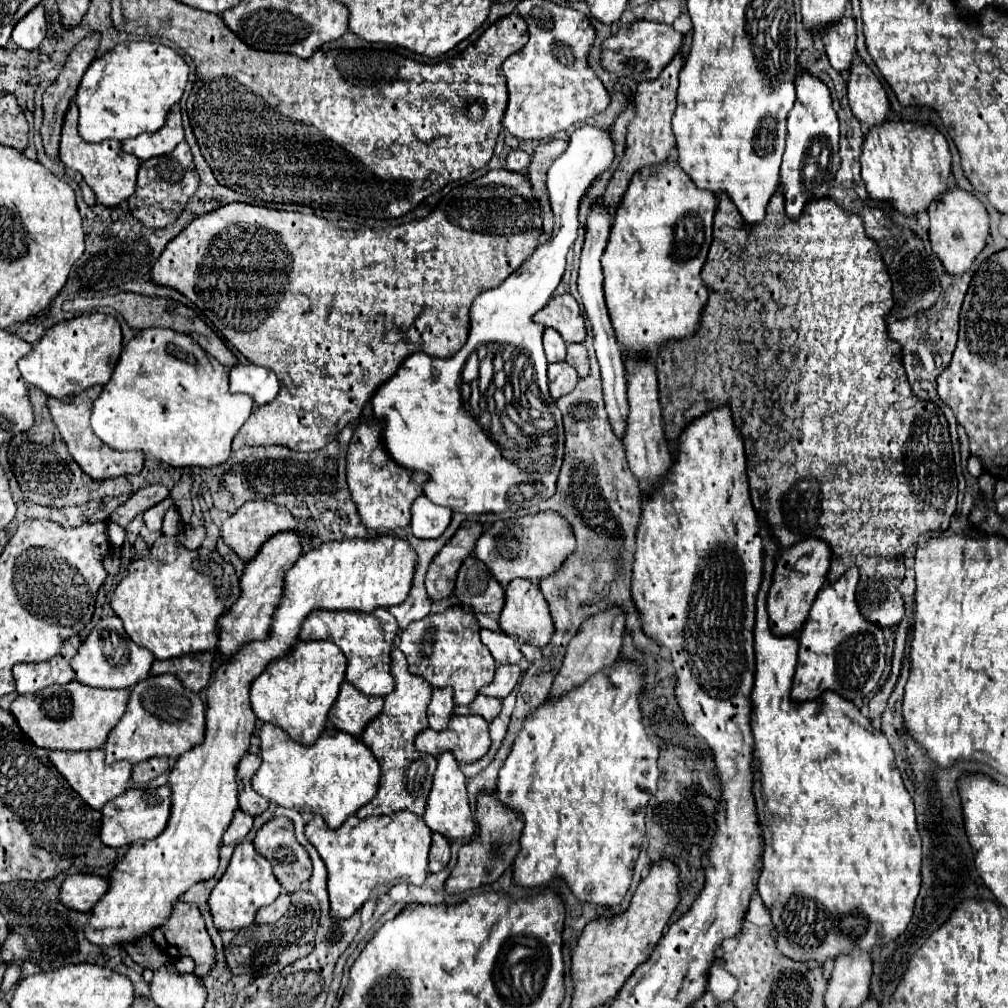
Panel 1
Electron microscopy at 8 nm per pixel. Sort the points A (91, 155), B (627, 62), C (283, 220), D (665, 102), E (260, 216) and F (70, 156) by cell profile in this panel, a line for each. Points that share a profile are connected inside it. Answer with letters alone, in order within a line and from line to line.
A F
B
C E
D

